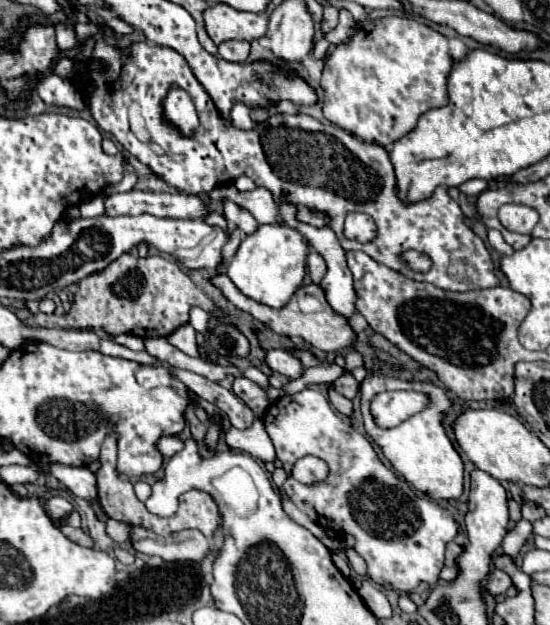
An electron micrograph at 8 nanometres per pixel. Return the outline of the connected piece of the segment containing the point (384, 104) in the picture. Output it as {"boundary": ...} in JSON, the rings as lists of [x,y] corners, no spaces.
{"boundary":[[[383,17],[367,21],[357,27],[357,33],[349,45],[337,45],[335,51],[325,59],[321,77],[321,87],[325,91],[323,115],[337,127],[361,137],[363,141],[391,145],[395,139],[401,139],[415,127],[419,115],[433,107],[447,105],[447,75],[451,67],[453,59],[449,55],[447,39],[431,27],[407,17]]]}

